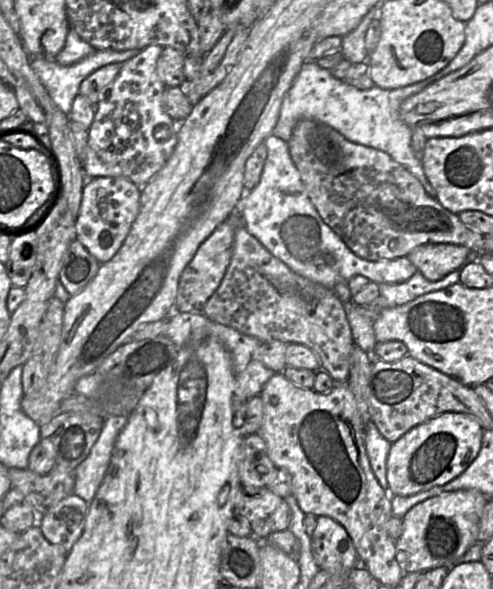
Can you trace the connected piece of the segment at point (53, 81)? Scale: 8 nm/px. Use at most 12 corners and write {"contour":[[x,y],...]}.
{"contour":[[96,50],[78,62],[31,58],[30,65],[68,116],[81,82],[141,50]]}

